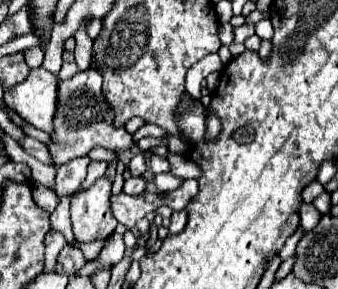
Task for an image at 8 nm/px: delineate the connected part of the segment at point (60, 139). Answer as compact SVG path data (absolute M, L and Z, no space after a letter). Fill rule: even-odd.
M84 70L68 80L58 80L58 100L54 114L54 130L50 134L52 142L46 144L52 164L62 166L68 160L86 156L92 148L102 146L108 150L130 150L134 146L134 136L124 128L114 126L114 112L102 92L102 74L98 70Z

